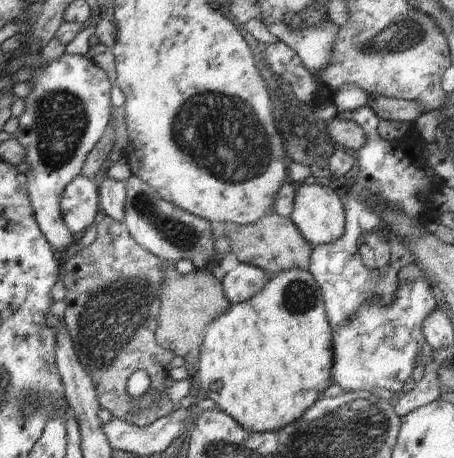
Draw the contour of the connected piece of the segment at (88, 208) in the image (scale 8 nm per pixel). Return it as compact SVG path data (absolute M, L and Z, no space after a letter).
M79 174L61 194L61 218L73 234L79 234L95 220L99 204L98 182Z

